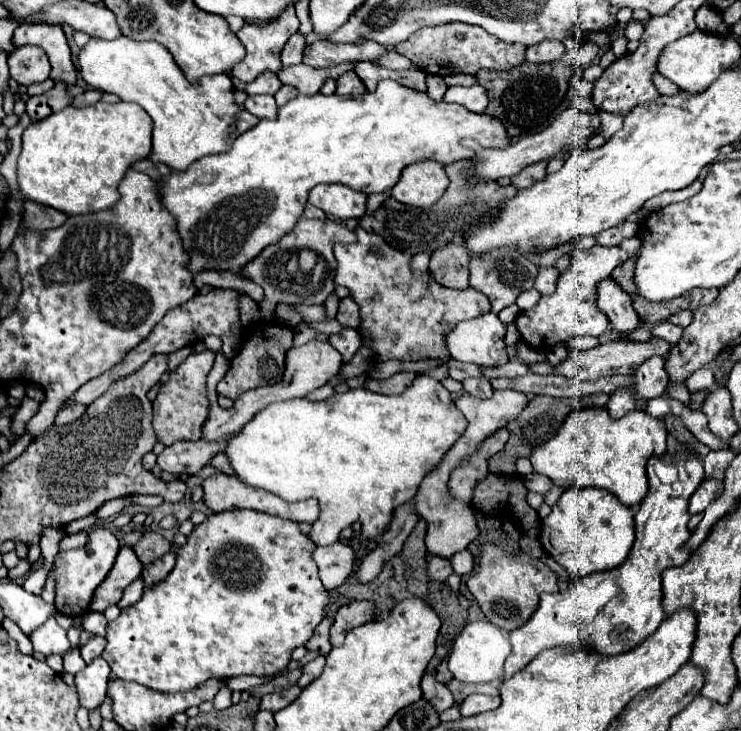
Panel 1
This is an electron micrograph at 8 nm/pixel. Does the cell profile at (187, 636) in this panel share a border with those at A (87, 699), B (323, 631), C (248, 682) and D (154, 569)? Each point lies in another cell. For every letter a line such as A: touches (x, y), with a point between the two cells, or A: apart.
A: touches (107, 663)
B: touches (313, 631)
C: touches (246, 674)
D: touches (166, 575)

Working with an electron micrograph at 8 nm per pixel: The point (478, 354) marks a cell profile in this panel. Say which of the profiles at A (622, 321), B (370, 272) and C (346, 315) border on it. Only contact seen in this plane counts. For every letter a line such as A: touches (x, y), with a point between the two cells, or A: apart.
A: apart
B: touches (455, 326)
C: apart

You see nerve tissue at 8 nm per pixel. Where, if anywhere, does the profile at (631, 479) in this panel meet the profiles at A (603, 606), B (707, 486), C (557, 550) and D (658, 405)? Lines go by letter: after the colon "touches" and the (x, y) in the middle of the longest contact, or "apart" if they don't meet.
A: touches (647, 479)
B: apart
C: touches (605, 489)
D: touches (653, 416)

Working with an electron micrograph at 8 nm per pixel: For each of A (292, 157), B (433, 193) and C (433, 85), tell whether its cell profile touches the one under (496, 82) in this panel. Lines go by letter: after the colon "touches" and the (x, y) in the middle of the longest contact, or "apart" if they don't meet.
A: touches (501, 123)
B: apart
C: apart

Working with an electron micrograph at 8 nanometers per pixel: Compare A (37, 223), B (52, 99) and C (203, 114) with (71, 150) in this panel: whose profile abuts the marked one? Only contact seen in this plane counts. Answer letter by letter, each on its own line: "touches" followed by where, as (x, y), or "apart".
A: touches (48, 206)
B: touches (51, 113)
C: touches (149, 117)

